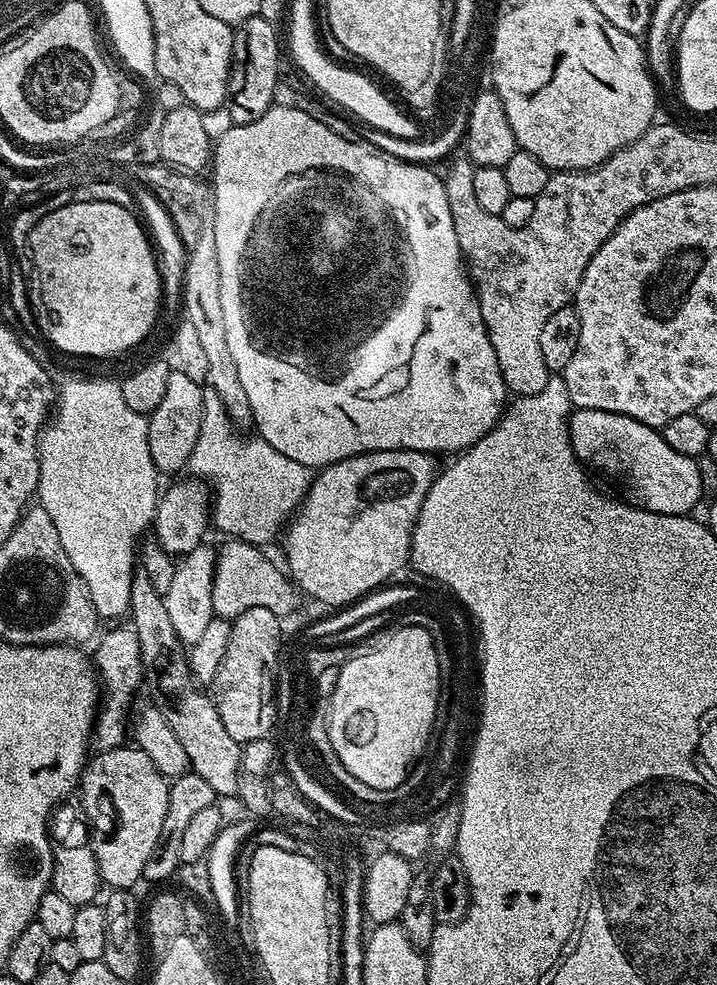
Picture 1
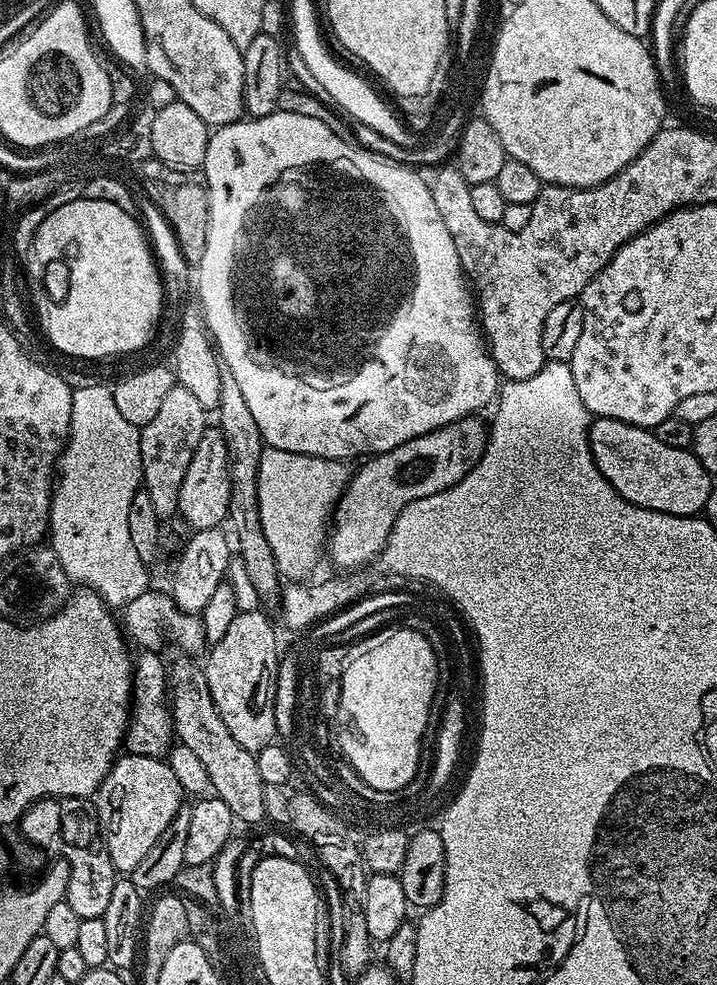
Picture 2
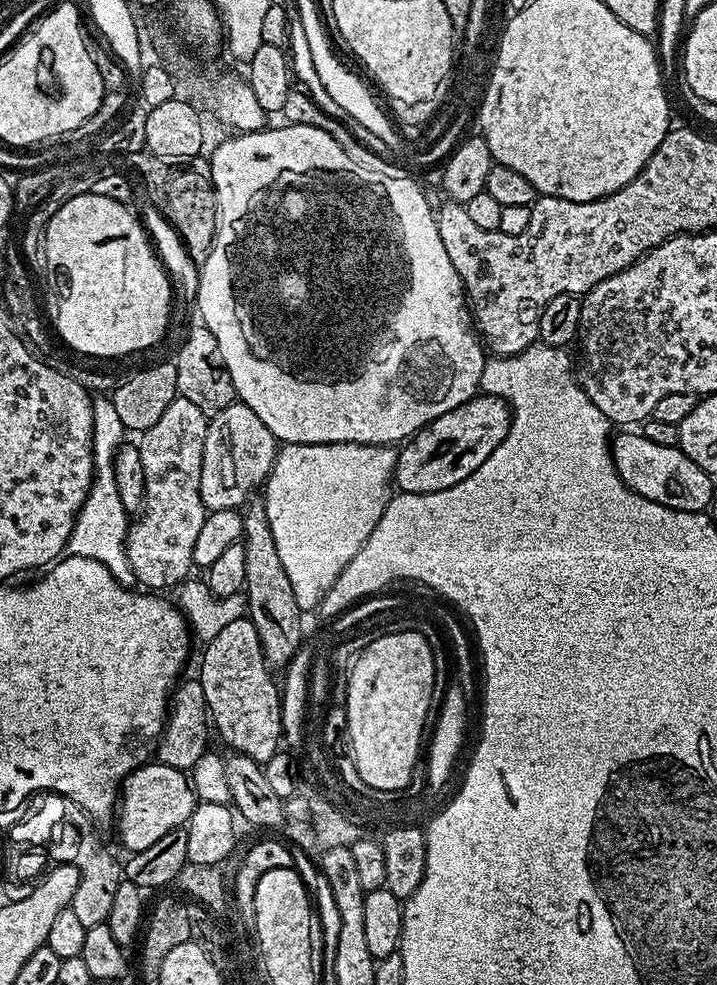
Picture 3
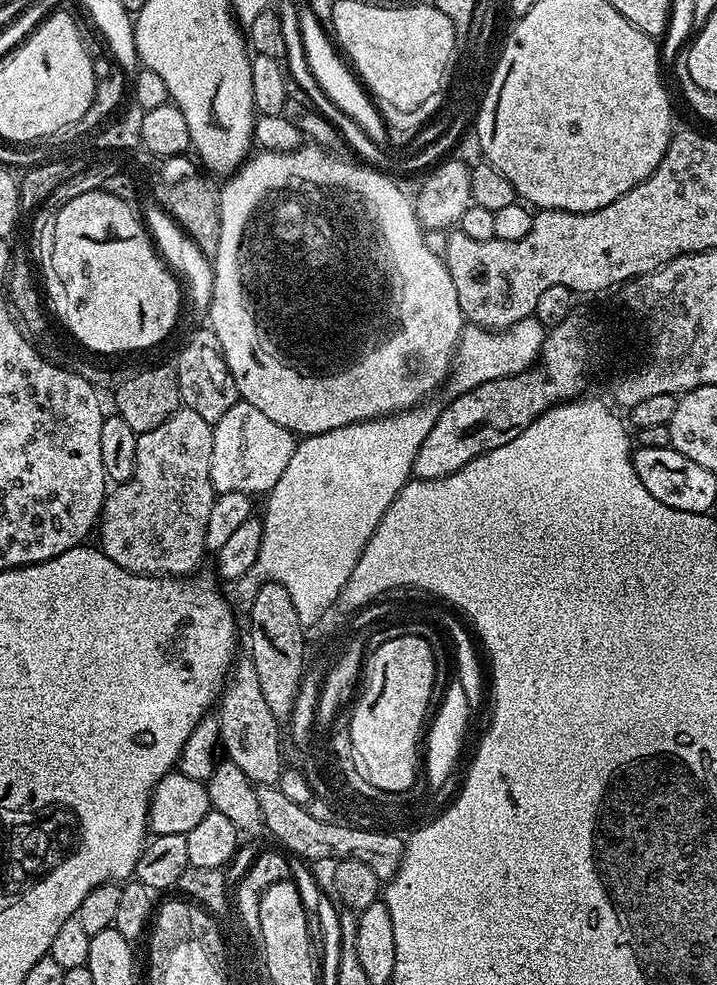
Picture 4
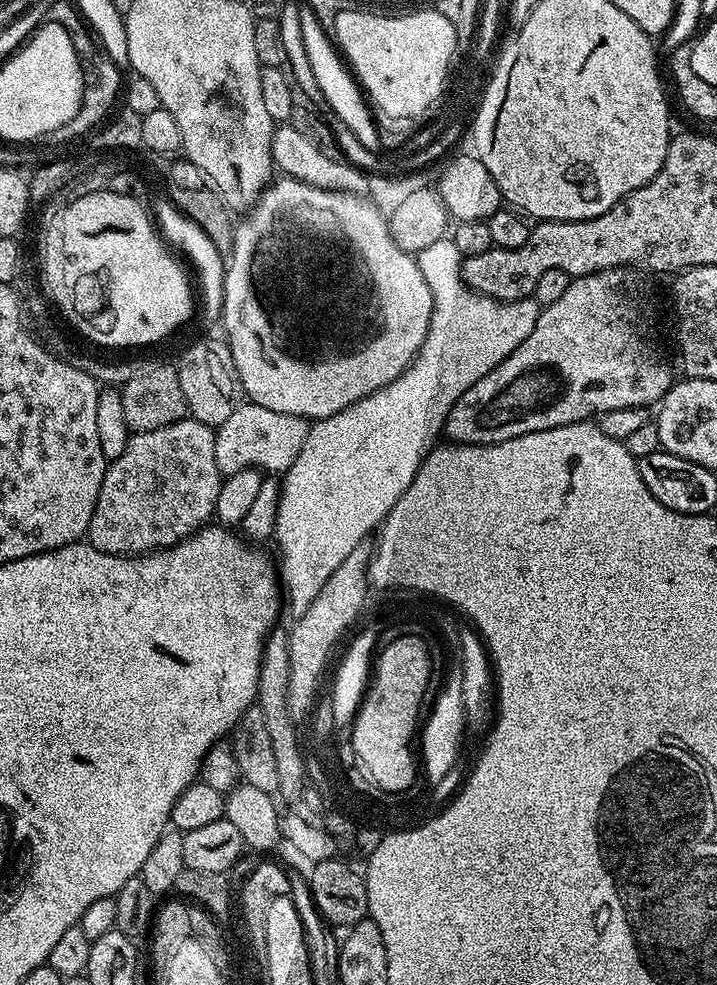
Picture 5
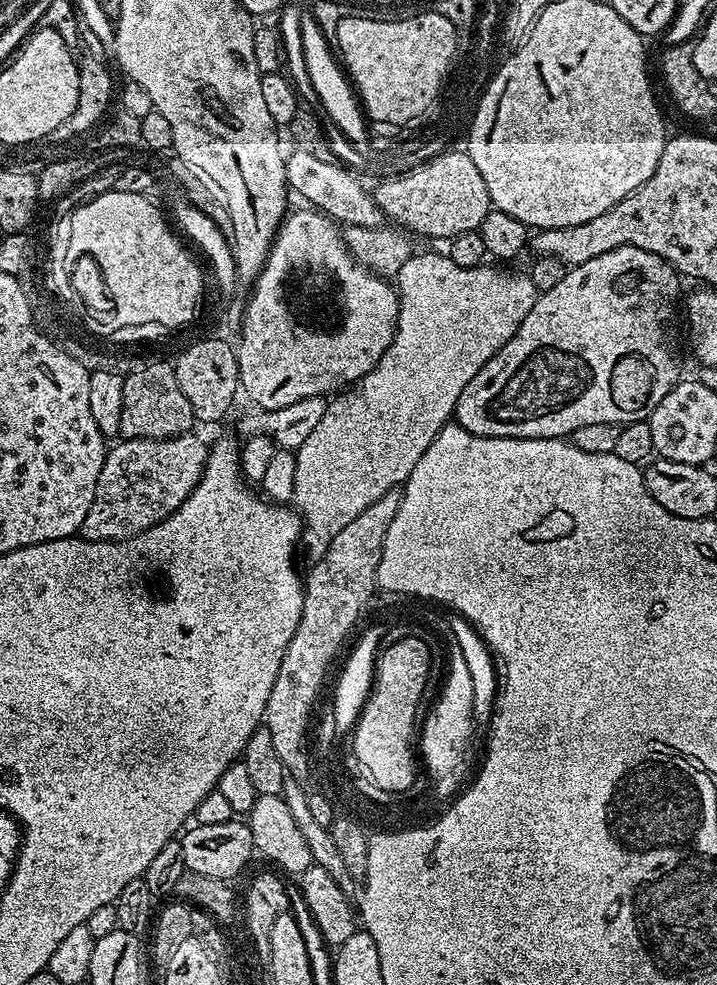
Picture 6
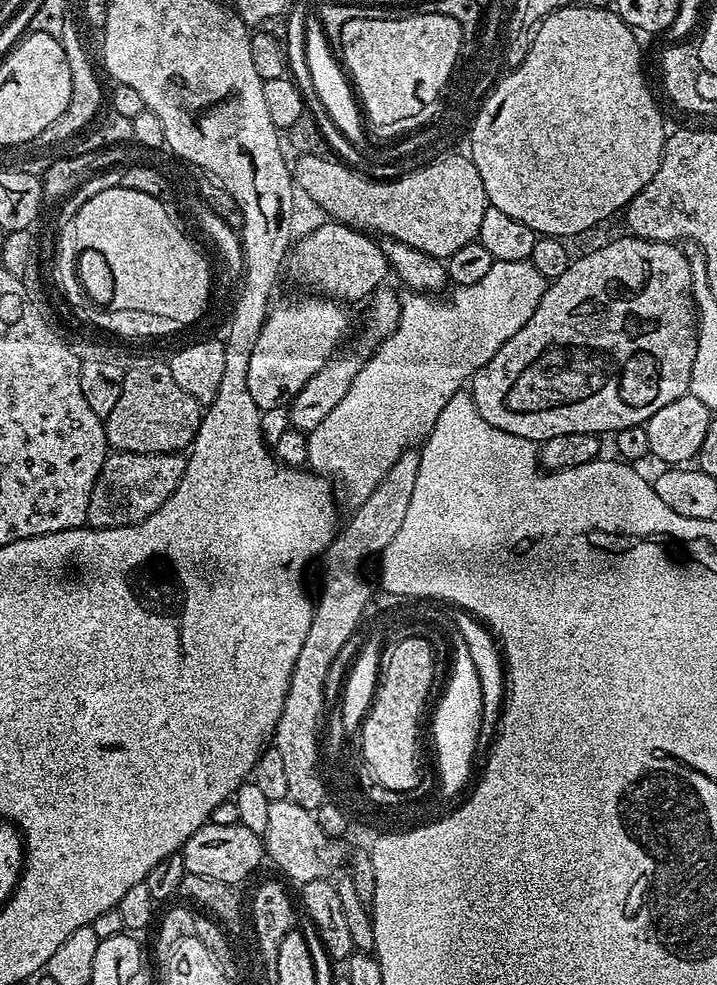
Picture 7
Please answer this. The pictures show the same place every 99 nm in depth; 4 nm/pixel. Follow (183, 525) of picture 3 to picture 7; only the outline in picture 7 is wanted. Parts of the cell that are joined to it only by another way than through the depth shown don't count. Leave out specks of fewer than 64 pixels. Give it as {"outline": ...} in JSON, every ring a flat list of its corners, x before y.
{"outline":[[113,451,104,459,102,470,94,482,94,490,90,490,87,525,96,529,121,528,144,521,161,508,170,494,174,494,185,470,185,457,174,452,138,454]]}

